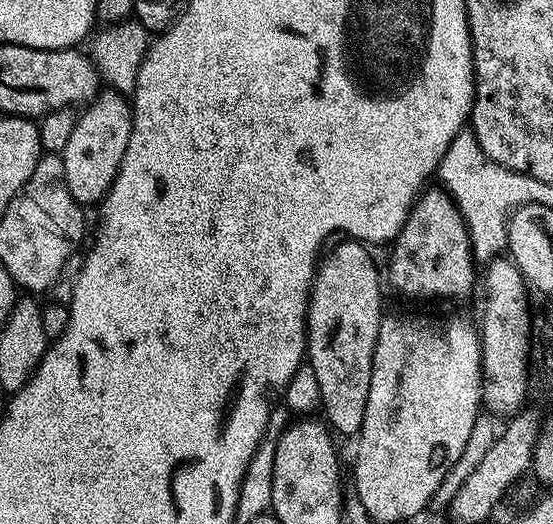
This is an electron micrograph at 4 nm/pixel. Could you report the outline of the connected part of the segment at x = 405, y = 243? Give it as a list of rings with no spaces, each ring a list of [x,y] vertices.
[[[437,188],[437,190],[426,189],[424,193],[418,197],[414,202],[412,210],[410,210],[407,220],[403,224],[397,237],[393,239],[391,243],[391,249],[393,251],[389,254],[389,278],[387,274],[387,282],[394,286],[399,293],[405,298],[465,298],[473,290],[473,285],[478,285],[479,282],[479,270],[476,270],[475,259],[473,257],[472,242],[469,239],[468,228],[465,226],[465,220],[460,214],[459,208],[456,206],[452,195],[446,193],[444,189]]]

